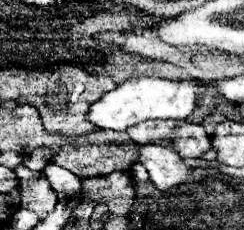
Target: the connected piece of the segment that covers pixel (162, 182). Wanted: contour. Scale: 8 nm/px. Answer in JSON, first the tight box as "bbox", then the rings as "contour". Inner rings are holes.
{"bbox":[138,145,192,191],"contour":[[[140,145],[138,163],[142,163],[148,169],[150,181],[160,191],[168,191],[176,185],[182,185],[192,175],[192,167],[186,167],[182,159],[176,155],[176,151],[170,147]]]}

